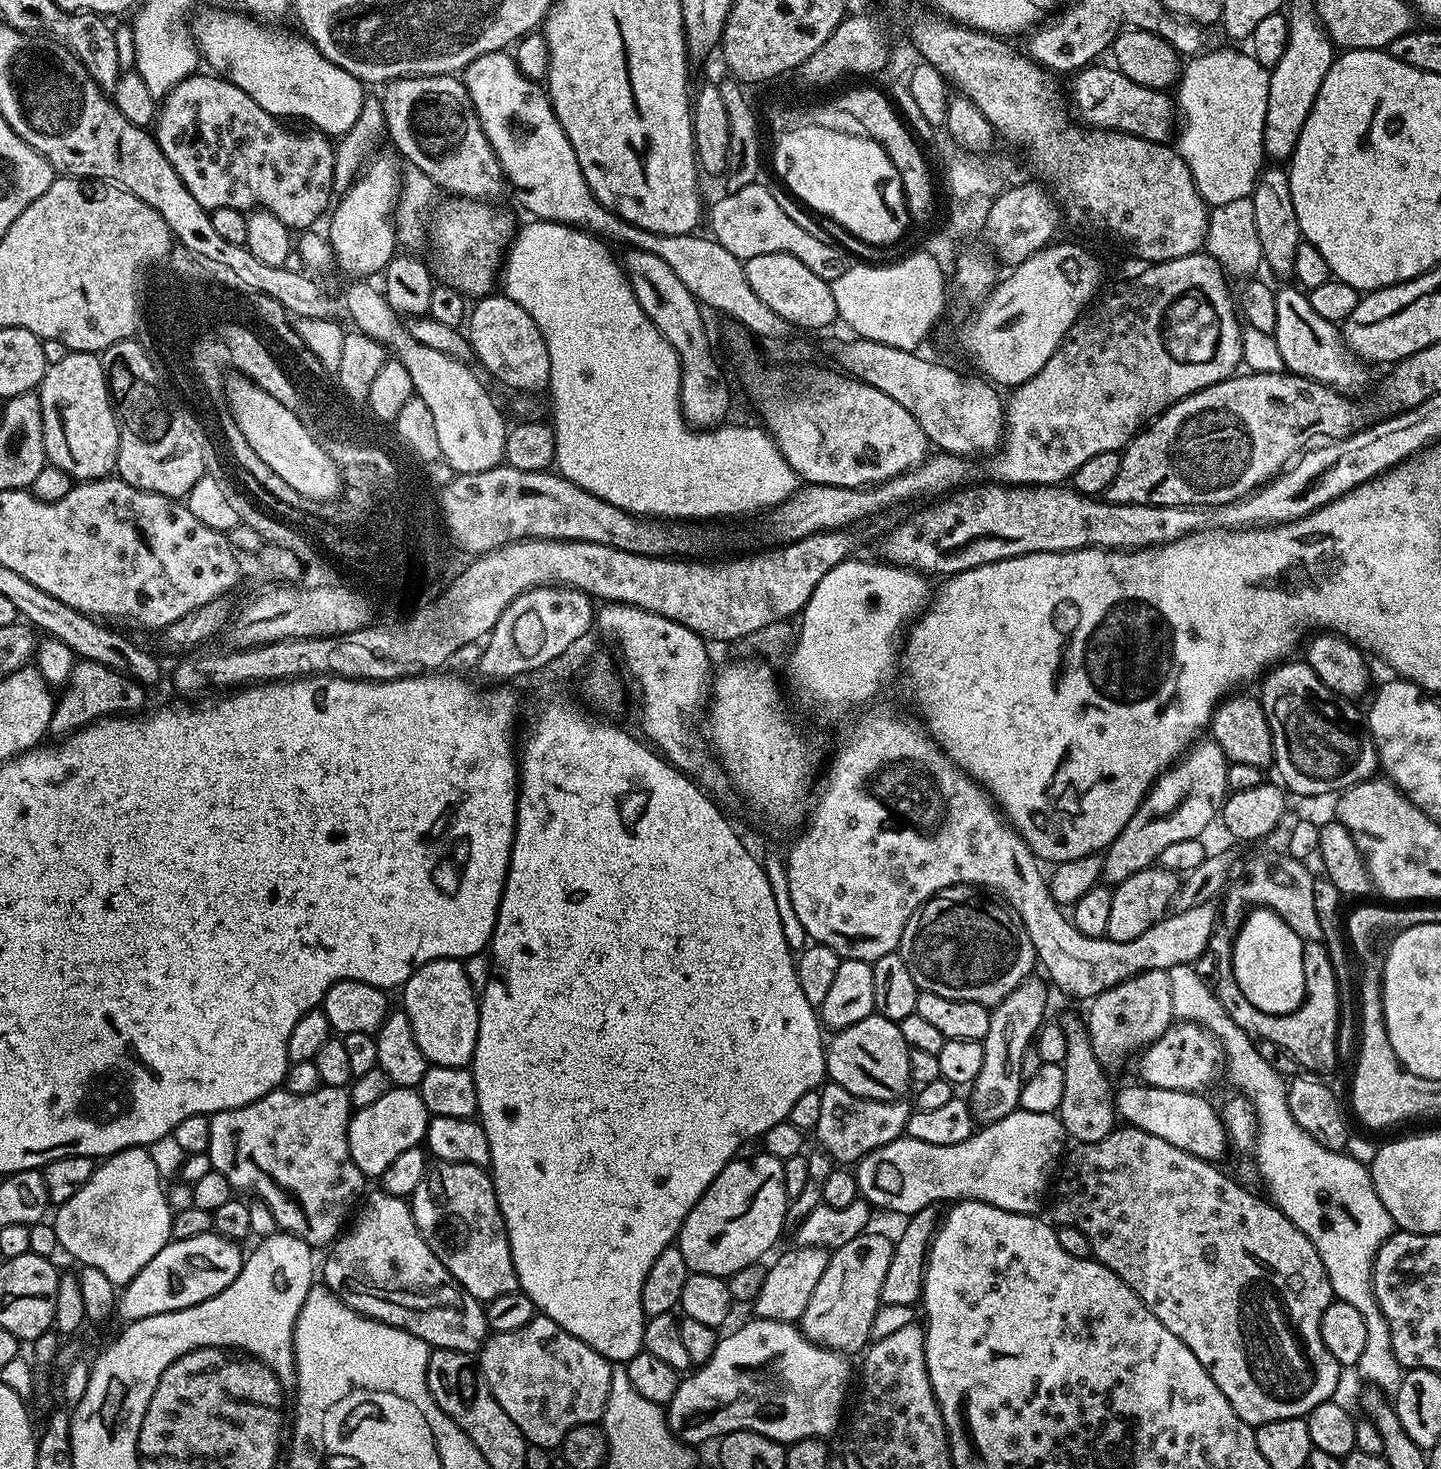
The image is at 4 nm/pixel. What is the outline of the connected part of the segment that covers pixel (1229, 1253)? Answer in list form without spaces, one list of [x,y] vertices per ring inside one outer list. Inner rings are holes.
[[[1120,1126],[1106,1138],[1102,1138],[1102,1142],[1076,1144],[1073,1149],[1072,1153],[1069,1151],[1063,1157],[1062,1167],[1054,1180],[1056,1197],[1052,1200],[1051,1219],[1057,1225],[1069,1224],[1086,1234],[1094,1259],[1114,1270],[1114,1274],[1118,1274],[1118,1278],[1122,1278],[1122,1282],[1126,1282],[1126,1286],[1130,1286],[1130,1290],[1138,1294],[1138,1298],[1150,1310],[1150,1314],[1154,1314],[1154,1318],[1158,1318],[1158,1322],[1162,1322],[1162,1326],[1166,1326],[1166,1330],[1170,1330],[1170,1334],[1174,1334],[1174,1338],[1183,1342],[1190,1354],[1194,1354],[1194,1358],[1202,1362],[1202,1366],[1210,1374],[1210,1378],[1214,1378],[1218,1390],[1226,1394],[1226,1402],[1234,1406],[1234,1414],[1238,1414],[1242,1422],[1259,1426],[1282,1418],[1304,1418],[1318,1405],[1337,1395],[1335,1392],[1340,1384],[1342,1365],[1332,1357],[1330,1350],[1326,1350],[1320,1329],[1322,1314],[1334,1299],[1330,1278],[1310,1238],[1306,1238],[1306,1234],[1302,1234],[1302,1230],[1298,1230],[1298,1226],[1294,1226],[1294,1222],[1290,1222],[1290,1218],[1286,1218],[1275,1204],[1267,1199],[1259,1200],[1254,1193],[1247,1192],[1240,1184],[1235,1184],[1226,1173],[1216,1169],[1219,1167],[1215,1163],[1198,1158],[1194,1154],[1186,1154],[1186,1150],[1178,1150],[1178,1146],[1170,1146],[1170,1142],[1154,1138],[1154,1134],[1146,1134],[1146,1130]]]

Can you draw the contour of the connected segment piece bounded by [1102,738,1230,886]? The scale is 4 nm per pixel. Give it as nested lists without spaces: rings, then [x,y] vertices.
[[[1200,738],[1193,743],[1192,747],[1172,765],[1168,771],[1163,772],[1152,785],[1144,801],[1134,810],[1130,822],[1122,826],[1118,838],[1109,844],[1104,857],[1103,883],[1108,886],[1121,884],[1126,878],[1138,874],[1143,868],[1153,867],[1156,860],[1167,848],[1172,848],[1175,844],[1184,844],[1187,840],[1196,840],[1212,824],[1212,819],[1221,815],[1225,800],[1230,795],[1227,784],[1227,772],[1230,761],[1222,746],[1211,738]]]

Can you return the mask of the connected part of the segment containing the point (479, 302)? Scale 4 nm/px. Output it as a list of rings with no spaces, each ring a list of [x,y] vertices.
[[[503,294],[481,296],[471,305],[466,321],[466,335],[472,346],[473,357],[497,380],[508,388],[513,388],[516,394],[540,394],[548,387],[550,378],[550,354],[546,350],[546,342],[530,314],[518,306],[510,297]]]

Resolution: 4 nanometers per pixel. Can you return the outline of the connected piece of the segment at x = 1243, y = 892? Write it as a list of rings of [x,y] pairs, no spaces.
[[[1287,853],[1258,854],[1246,866],[1246,880],[1231,883],[1228,896],[1240,901],[1239,917],[1246,917],[1248,908],[1264,907],[1278,912],[1284,921],[1288,922],[1294,930],[1306,942],[1309,940],[1322,940],[1322,928],[1318,920],[1314,887],[1314,880],[1307,869],[1308,866],[1301,860],[1296,860]]]

